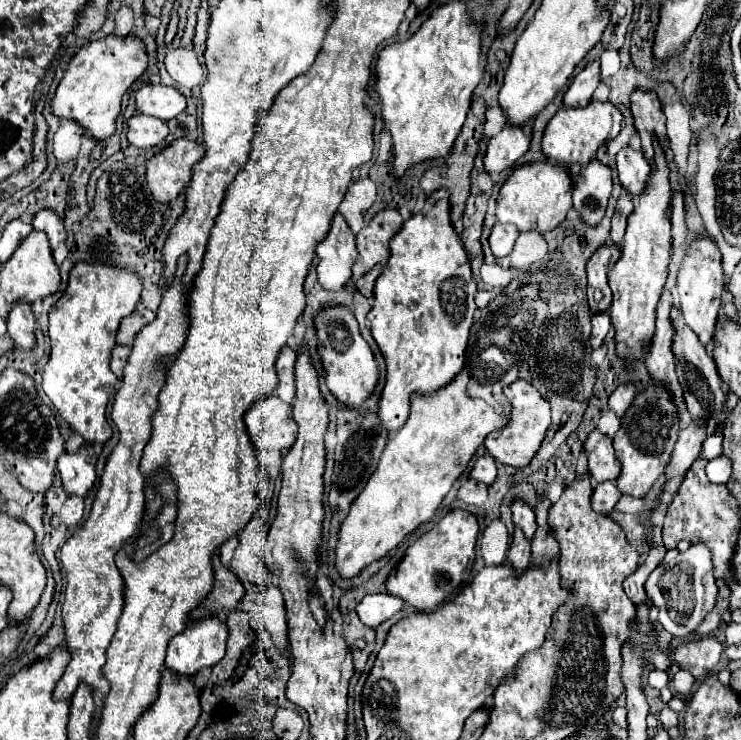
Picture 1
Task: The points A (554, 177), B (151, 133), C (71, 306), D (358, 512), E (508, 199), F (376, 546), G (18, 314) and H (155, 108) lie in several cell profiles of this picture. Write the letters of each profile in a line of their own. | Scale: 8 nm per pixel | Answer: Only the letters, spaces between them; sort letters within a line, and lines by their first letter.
A E
B
C
D F
G
H

